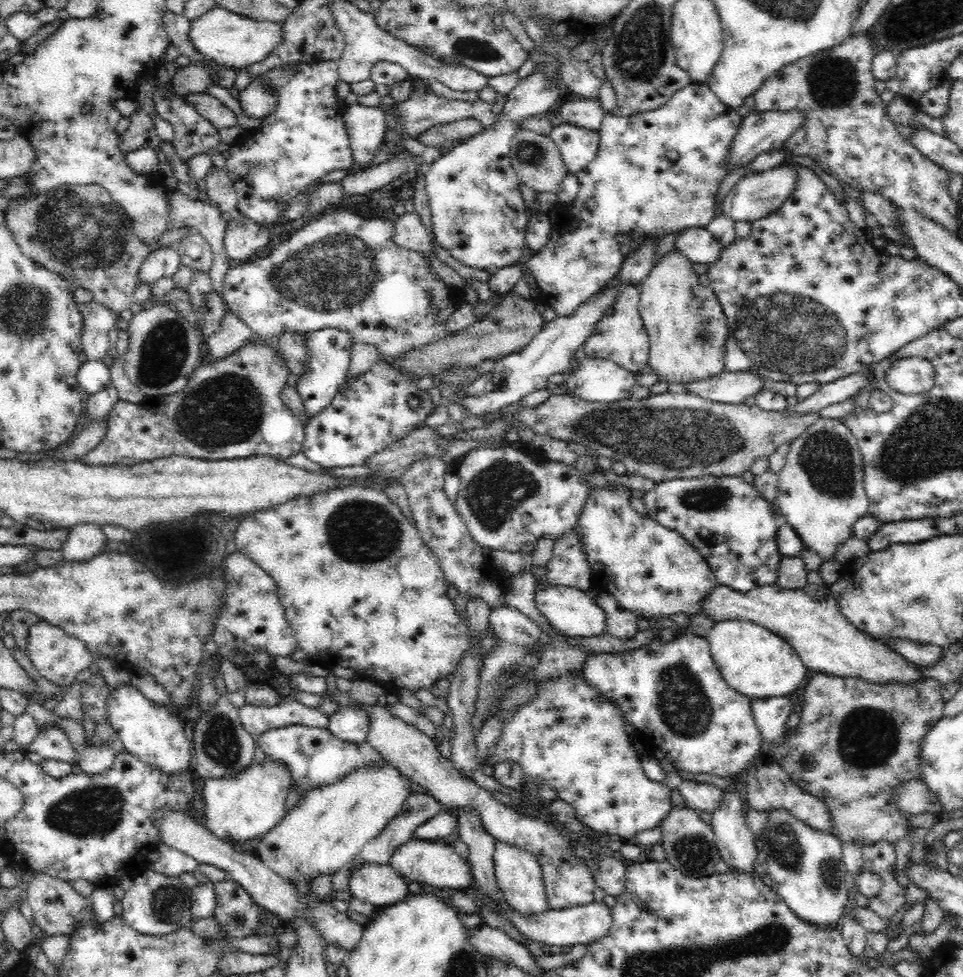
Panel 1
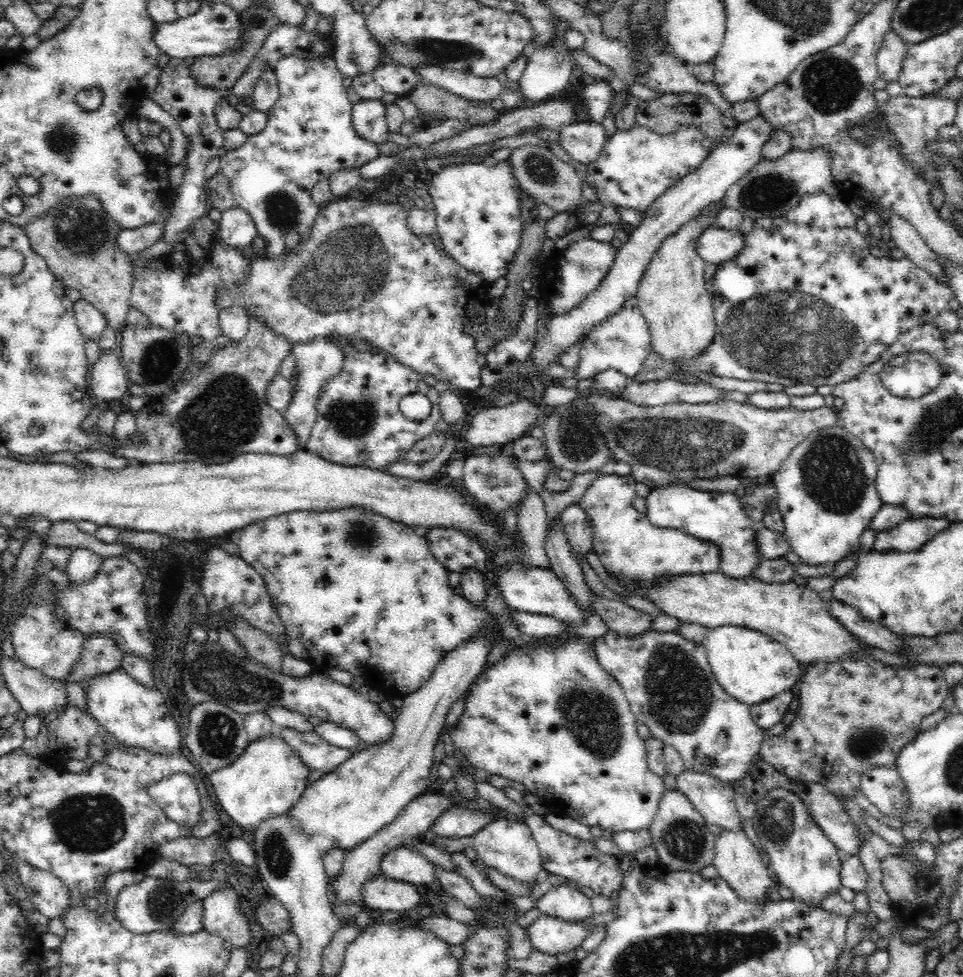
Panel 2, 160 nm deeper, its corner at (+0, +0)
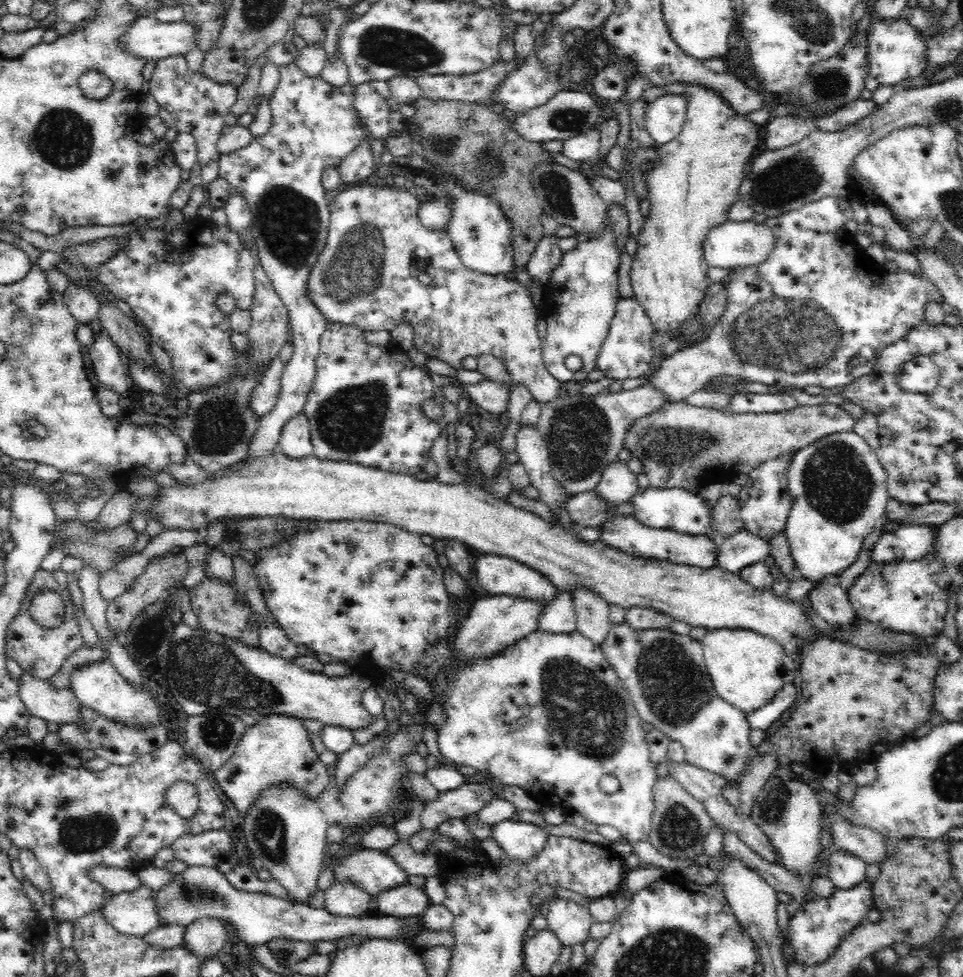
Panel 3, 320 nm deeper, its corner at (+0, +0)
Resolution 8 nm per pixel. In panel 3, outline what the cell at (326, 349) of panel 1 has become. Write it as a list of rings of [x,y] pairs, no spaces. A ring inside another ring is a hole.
[[[304,413],[287,420],[279,438],[278,452],[290,459],[303,459],[313,455],[308,419]]]

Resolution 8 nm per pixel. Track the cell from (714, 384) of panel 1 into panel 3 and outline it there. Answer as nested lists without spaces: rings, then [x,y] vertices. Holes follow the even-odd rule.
[[[648,386],[619,392],[587,395],[579,392],[541,403],[537,427],[550,451],[550,473],[567,498],[576,493],[594,491],[609,464],[616,462],[624,448],[625,434],[640,417],[662,408],[660,389]]]

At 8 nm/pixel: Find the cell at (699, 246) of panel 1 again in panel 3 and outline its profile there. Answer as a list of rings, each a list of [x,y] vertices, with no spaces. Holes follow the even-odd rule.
[[[728,219],[708,232],[704,240],[703,251],[705,261],[709,266],[731,271],[735,268],[760,264],[768,258],[774,246],[776,246],[776,237],[772,229],[766,227],[766,224],[757,224],[754,220],[736,222]]]

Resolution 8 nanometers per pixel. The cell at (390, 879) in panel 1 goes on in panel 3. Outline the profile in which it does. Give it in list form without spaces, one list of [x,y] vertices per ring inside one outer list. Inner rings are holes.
[[[404,884],[378,893],[374,898],[373,907],[386,917],[393,916],[415,921],[430,905],[432,902],[425,891]]]

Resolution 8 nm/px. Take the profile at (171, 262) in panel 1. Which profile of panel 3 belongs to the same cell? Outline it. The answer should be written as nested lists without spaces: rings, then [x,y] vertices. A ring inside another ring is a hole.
[[[172,58],[155,61],[151,80],[146,90],[152,94],[159,107],[166,109],[174,118],[174,127],[182,134],[190,134],[197,145],[198,162],[204,166],[212,161],[217,143],[229,123],[229,111],[238,100],[238,87],[230,82],[220,84],[204,73],[192,71],[186,60]]]

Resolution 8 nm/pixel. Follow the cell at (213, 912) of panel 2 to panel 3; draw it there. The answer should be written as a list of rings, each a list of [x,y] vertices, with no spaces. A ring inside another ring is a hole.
[[[200,919],[184,928],[182,947],[202,960],[208,960],[226,944],[228,932],[218,919]]]

